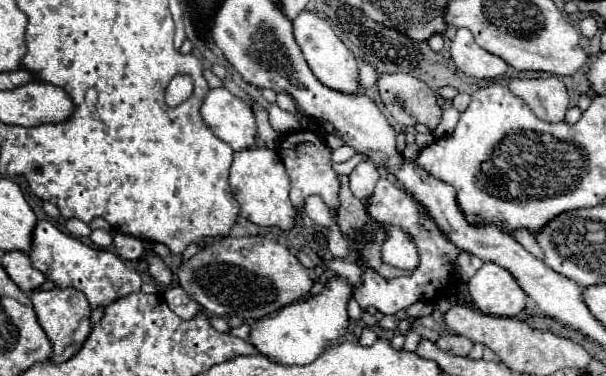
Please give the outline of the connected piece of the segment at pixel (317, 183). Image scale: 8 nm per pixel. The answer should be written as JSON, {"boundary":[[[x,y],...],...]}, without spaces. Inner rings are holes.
{"boundary":[[[293,132],[293,134],[285,136],[279,144],[279,154],[283,154],[285,150],[293,150],[293,154],[283,156],[283,164],[285,164],[285,170],[291,180],[291,194],[289,196],[291,196],[293,206],[301,208],[303,200],[307,196],[319,194],[329,208],[339,208],[339,198],[337,198],[339,180],[337,180],[337,174],[333,172],[331,160],[329,160],[331,148],[327,148],[315,132]]]}

